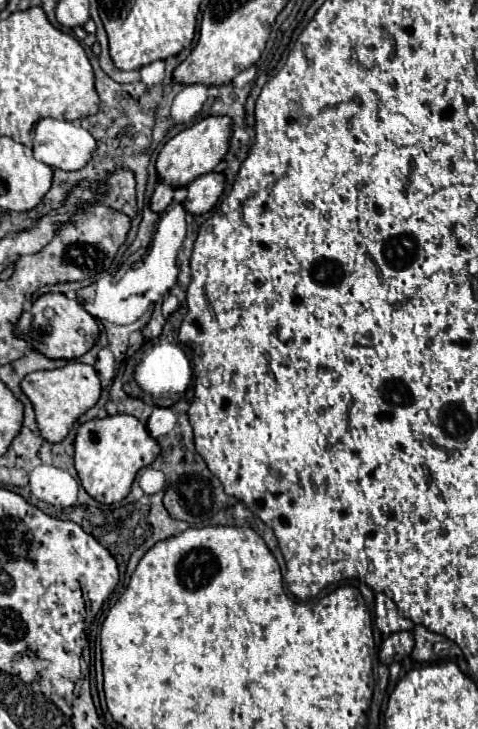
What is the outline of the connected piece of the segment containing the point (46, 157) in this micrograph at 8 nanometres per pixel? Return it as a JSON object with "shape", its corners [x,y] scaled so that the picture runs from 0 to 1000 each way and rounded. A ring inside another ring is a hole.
{"shape":[[[86,163],[73,177],[69,210],[77,221],[132,235],[169,232],[199,204],[190,182],[149,166]]]}

